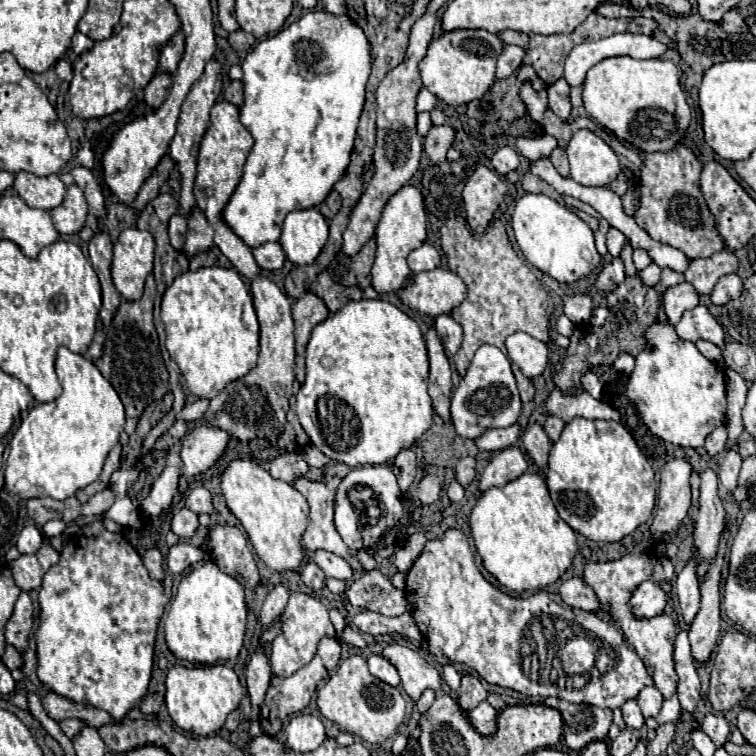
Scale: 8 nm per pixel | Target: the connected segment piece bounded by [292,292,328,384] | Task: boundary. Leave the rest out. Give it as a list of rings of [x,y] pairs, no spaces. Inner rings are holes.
[[[312,292],[304,294],[302,298],[298,298],[292,306],[292,318],[296,322],[296,380],[302,384],[304,382],[304,352],[306,352],[306,344],[310,340],[310,332],[316,324],[324,322],[328,316],[328,308],[326,304]]]

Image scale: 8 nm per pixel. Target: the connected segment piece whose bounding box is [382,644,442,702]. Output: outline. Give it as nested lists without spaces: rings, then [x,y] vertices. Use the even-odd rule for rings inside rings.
[[[390,644],[384,648],[382,656],[386,656],[396,670],[400,672],[402,686],[406,694],[416,702],[426,688],[432,688],[434,692],[440,690],[442,686],[442,676],[438,670],[424,660],[424,656],[408,646],[400,644]]]

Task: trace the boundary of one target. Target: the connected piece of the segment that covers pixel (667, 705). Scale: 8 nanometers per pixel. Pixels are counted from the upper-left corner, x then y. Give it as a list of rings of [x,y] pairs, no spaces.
[[[676,696],[674,698],[668,698],[668,700],[664,700],[664,704],[662,704],[662,708],[660,708],[660,712],[658,712],[658,716],[656,716],[656,722],[658,724],[666,724],[666,722],[674,722],[674,720],[678,720],[680,718],[680,702],[676,700]]]

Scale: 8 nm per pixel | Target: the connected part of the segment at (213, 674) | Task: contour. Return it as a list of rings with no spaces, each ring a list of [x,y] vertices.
[[[222,664],[194,666],[194,668],[174,666],[168,670],[168,676],[166,676],[166,708],[168,708],[168,714],[184,732],[190,732],[194,736],[208,736],[210,732],[218,732],[224,726],[226,716],[240,706],[242,694],[244,694],[244,690],[242,690],[242,684],[240,684],[236,672],[228,666],[222,666]]]

